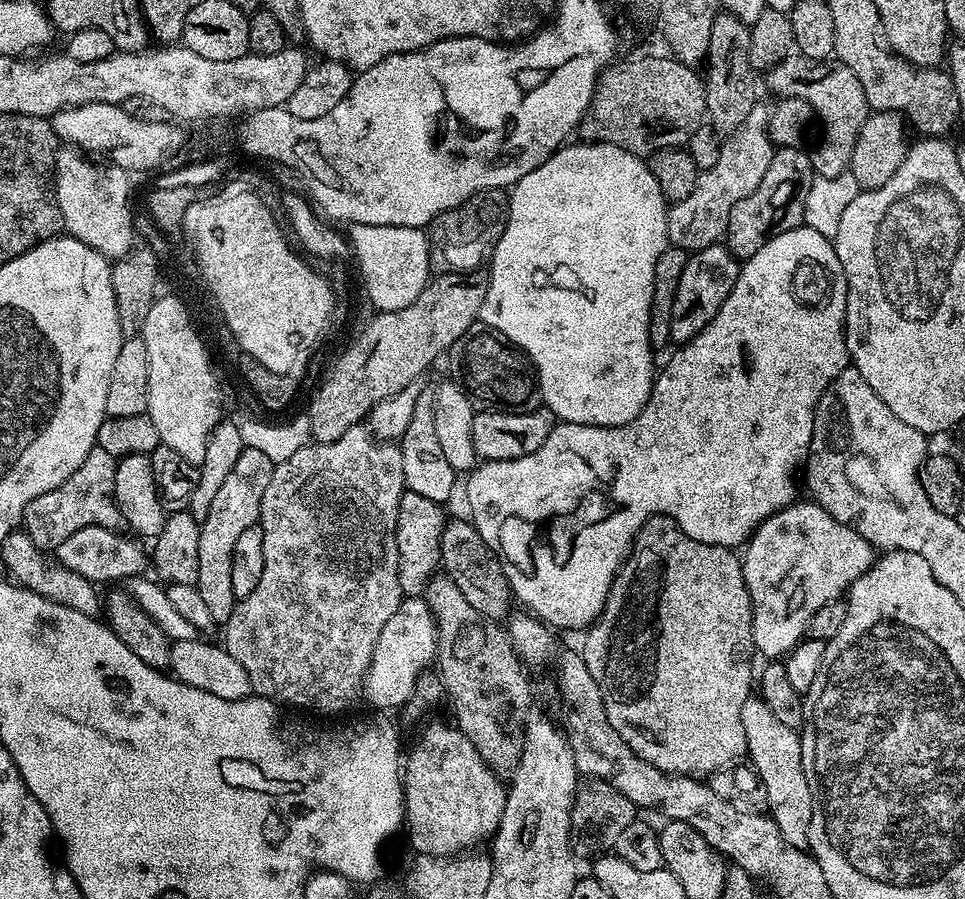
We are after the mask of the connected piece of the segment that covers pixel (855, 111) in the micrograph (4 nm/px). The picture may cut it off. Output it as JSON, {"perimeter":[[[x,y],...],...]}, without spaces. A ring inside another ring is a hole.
{"perimeter":[[[791,54],[780,64],[767,70],[766,77],[768,77],[769,90],[777,92],[777,97],[793,96],[810,102],[815,119],[818,121],[818,128],[824,131],[816,144],[816,149],[811,149],[810,152],[813,173],[822,178],[838,178],[838,174],[849,171],[848,163],[854,154],[854,142],[858,142],[858,130],[862,130],[866,118],[870,115],[866,94],[862,94],[862,85],[859,84],[858,78],[854,78],[854,70],[831,59],[811,60],[799,54]]]}

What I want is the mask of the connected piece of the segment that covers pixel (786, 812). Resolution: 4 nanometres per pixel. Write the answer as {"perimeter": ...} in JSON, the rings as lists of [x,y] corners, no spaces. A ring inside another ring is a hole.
{"perimeter":[[[749,694],[746,702],[742,702],[742,730],[746,730],[747,759],[760,775],[762,786],[766,786],[767,815],[772,817],[778,830],[782,830],[782,838],[786,838],[790,846],[807,849],[812,799],[810,782],[806,782],[802,766],[800,732],[778,722],[770,706],[756,694]]]}

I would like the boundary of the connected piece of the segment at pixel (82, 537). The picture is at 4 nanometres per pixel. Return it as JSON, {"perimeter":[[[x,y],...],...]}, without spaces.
{"perimeter":[[[87,524],[74,530],[74,534],[66,538],[66,542],[59,544],[54,550],[55,559],[59,560],[62,566],[74,570],[74,574],[82,574],[82,578],[97,586],[108,584],[111,580],[127,582],[139,577],[144,567],[149,567],[150,556],[135,535],[123,536],[122,533],[123,531],[103,528],[97,524]]]}

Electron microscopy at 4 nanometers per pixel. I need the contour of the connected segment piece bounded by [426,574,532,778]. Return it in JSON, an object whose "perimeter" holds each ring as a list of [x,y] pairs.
{"perimeter":[[[437,574],[428,583],[426,593],[428,609],[432,617],[436,619],[436,641],[438,643],[438,668],[440,664],[440,676],[443,691],[448,692],[452,699],[452,712],[454,723],[466,738],[478,750],[478,754],[494,770],[497,776],[504,778],[515,772],[518,762],[522,758],[522,746],[524,745],[524,725],[528,722],[532,704],[532,688],[524,677],[522,661],[512,649],[512,643],[508,641],[507,631],[497,621],[488,620],[470,602],[466,602],[466,594],[454,586],[454,582],[447,574]]]}

